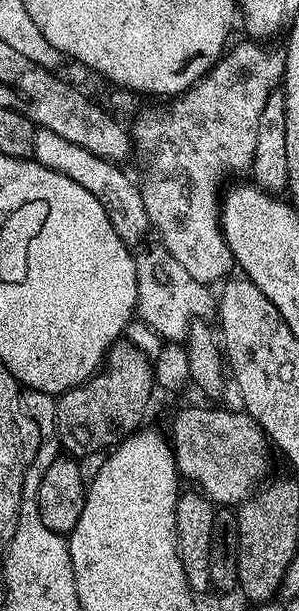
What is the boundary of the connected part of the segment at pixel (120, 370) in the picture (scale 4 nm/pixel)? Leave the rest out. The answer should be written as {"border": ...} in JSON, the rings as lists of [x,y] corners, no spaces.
{"border":[[[126,340],[115,341],[114,346],[106,350],[102,368],[90,380],[57,398],[56,437],[61,448],[75,458],[109,450],[143,424],[142,416],[150,405],[150,396],[156,393],[154,366],[148,353],[146,357],[140,346]]]}

